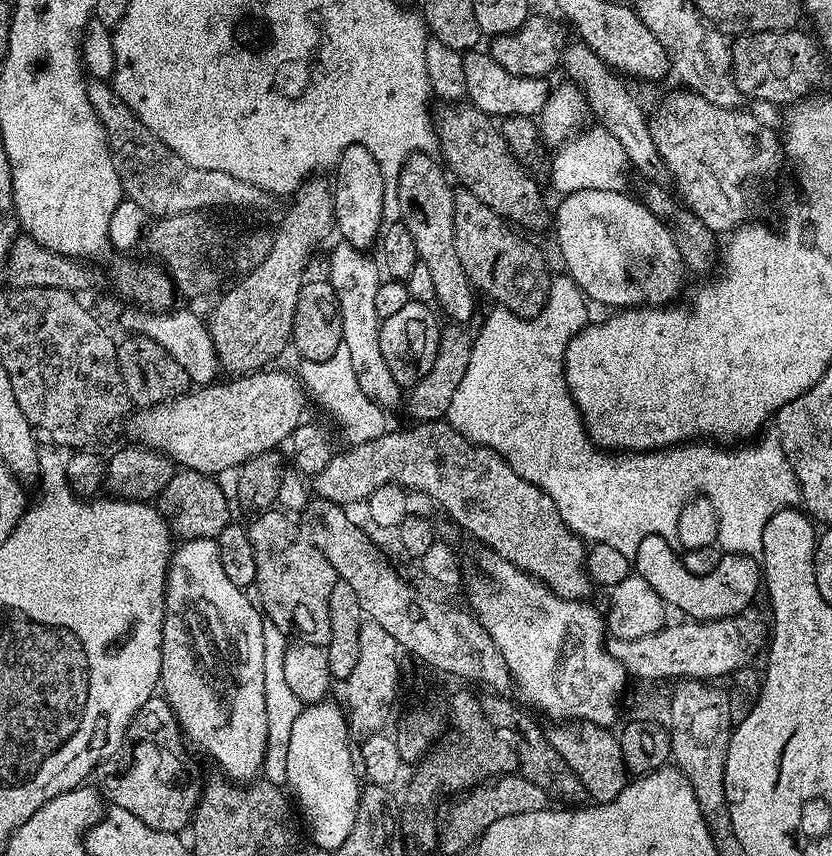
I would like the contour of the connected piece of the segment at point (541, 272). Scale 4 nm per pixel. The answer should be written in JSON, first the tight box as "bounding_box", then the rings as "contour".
{"bounding_box":[454,190,551,320],"contour":[[[460,190],[455,193],[456,198],[456,217],[454,218],[454,234],[456,237],[454,238],[454,246],[458,250],[458,262],[462,262],[462,270],[466,270],[466,278],[472,284],[473,289],[477,293],[485,292],[486,295],[489,296],[490,299],[496,300],[497,305],[509,308],[515,316],[521,316],[523,320],[529,320],[530,318],[537,316],[538,313],[542,311],[545,306],[546,298],[549,296],[549,286],[551,284],[551,273],[548,272],[548,268],[546,266],[546,260],[543,254],[540,252],[539,248],[531,244],[528,240],[523,240],[521,233],[517,231],[513,225],[509,224],[507,220],[504,219],[503,216],[497,214],[494,210],[490,210],[490,206],[486,206],[486,202],[482,202],[482,198],[474,198],[474,194],[470,194],[469,192]]]}

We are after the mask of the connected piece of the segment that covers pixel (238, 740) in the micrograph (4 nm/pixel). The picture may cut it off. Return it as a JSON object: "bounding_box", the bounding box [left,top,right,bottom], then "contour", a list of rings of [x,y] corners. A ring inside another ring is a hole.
{"bounding_box":[159,539,266,782],"contour":[[[215,539],[186,540],[173,551],[168,562],[168,577],[164,591],[164,625],[162,626],[162,670],[160,671],[159,691],[170,709],[179,731],[189,741],[193,740],[232,782],[252,782],[261,775],[266,754],[266,678],[264,677],[264,645],[266,637],[262,634],[262,622],[265,617],[254,603],[253,597],[245,589],[234,586],[230,578],[222,571],[222,558],[218,558],[218,546]]]}

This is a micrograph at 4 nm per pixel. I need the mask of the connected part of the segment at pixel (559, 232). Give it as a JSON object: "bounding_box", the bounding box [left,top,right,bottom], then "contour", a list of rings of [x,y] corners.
{"bounding_box":[554,188,686,310],"contour":[[[583,188],[567,193],[554,208],[556,244],[567,275],[593,305],[605,304],[608,310],[671,305],[686,277],[678,246],[671,230],[637,197],[626,193]]]}

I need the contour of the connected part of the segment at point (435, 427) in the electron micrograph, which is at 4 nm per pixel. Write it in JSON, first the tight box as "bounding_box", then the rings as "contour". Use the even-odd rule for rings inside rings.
{"bounding_box":[311,419,592,600],"contour":[[[447,419],[426,420],[412,427],[416,428],[408,428],[405,432],[385,431],[370,442],[345,447],[345,452],[337,451],[330,462],[326,462],[326,470],[319,472],[311,481],[311,491],[315,495],[317,492],[321,501],[349,506],[359,500],[367,501],[379,487],[387,484],[398,484],[405,490],[417,488],[430,499],[437,500],[458,527],[465,528],[476,539],[482,540],[495,555],[509,560],[537,580],[542,580],[556,596],[567,600],[582,600],[590,596],[592,583],[587,575],[588,552],[585,541],[569,531],[549,495],[540,487],[526,482],[526,478],[519,476],[494,450],[470,442],[458,434],[458,430],[454,430]]]}

